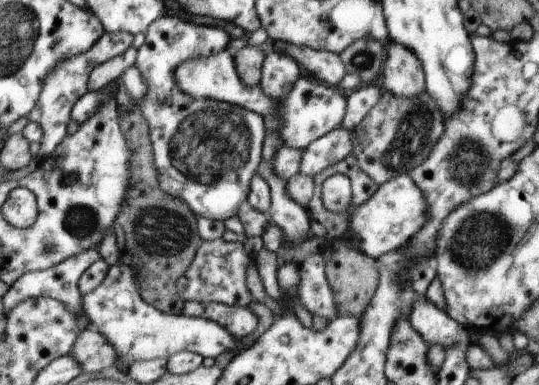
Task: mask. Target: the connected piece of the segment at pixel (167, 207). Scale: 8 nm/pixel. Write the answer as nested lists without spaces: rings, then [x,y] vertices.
[[[130,101],[125,106],[118,106],[118,110],[120,114],[120,126],[123,128],[125,134],[127,134],[134,148],[133,170],[135,174],[135,181],[130,190],[131,196],[128,198],[128,204],[124,207],[123,213],[114,227],[120,259],[123,265],[132,267],[137,271],[138,288],[145,302],[165,313],[183,315],[186,302],[179,295],[177,282],[188,273],[202,246],[203,239],[198,230],[198,217],[195,212],[191,211],[189,206],[185,205],[185,202],[169,195],[161,187],[160,171],[156,166],[150,127],[146,122],[145,116],[142,114],[139,102]]]

